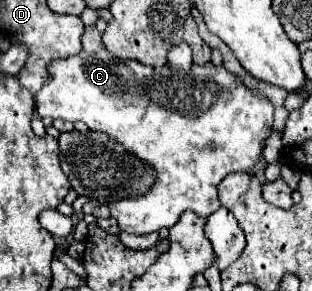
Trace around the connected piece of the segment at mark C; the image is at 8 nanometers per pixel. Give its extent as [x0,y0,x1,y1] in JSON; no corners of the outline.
[35,26,273,234]

